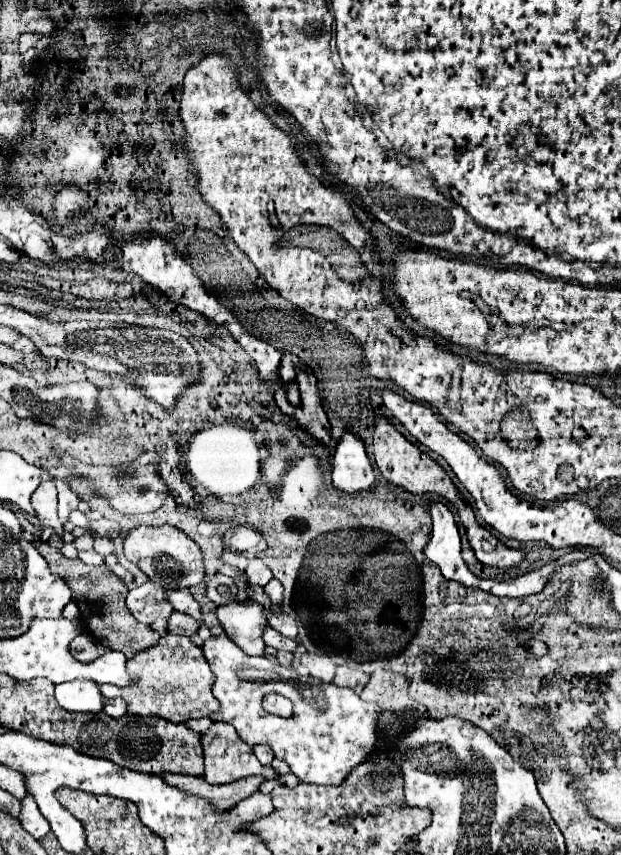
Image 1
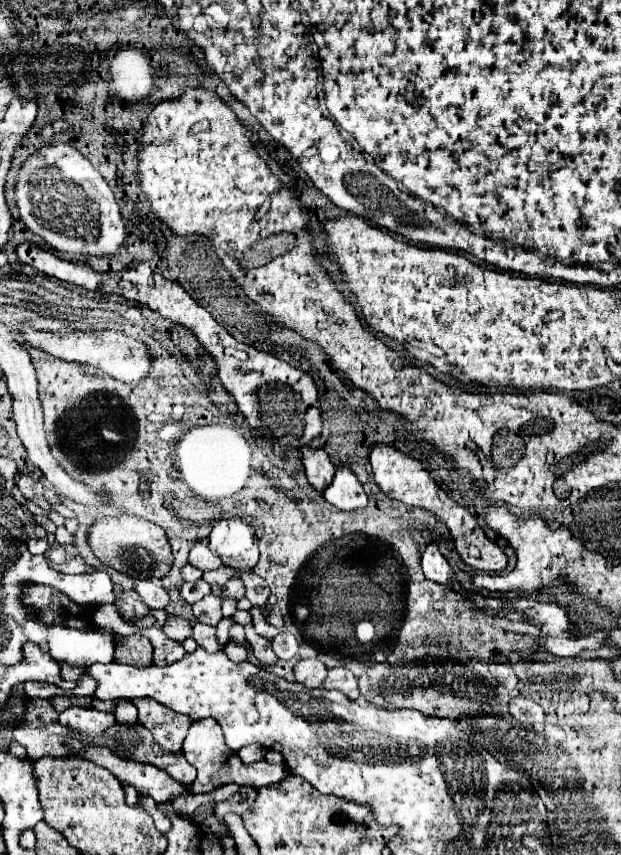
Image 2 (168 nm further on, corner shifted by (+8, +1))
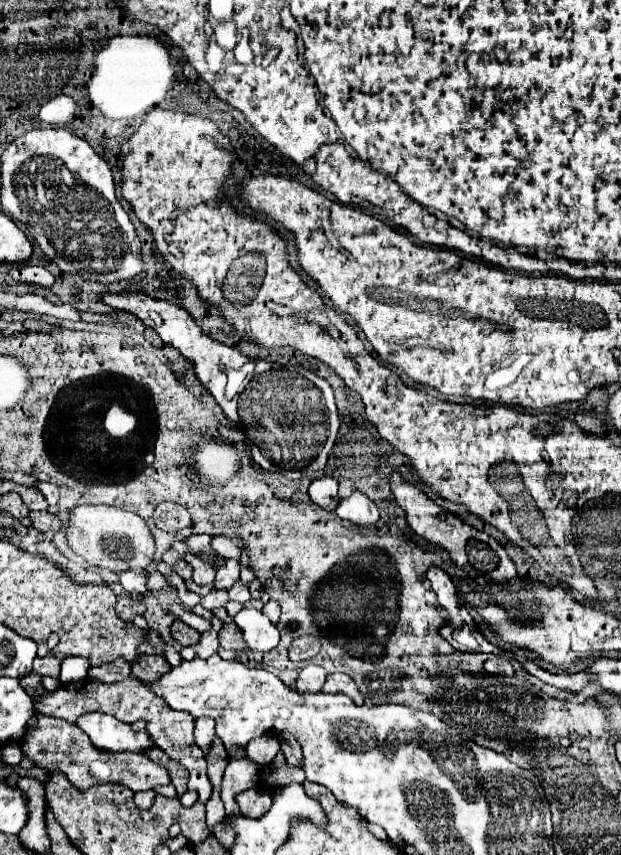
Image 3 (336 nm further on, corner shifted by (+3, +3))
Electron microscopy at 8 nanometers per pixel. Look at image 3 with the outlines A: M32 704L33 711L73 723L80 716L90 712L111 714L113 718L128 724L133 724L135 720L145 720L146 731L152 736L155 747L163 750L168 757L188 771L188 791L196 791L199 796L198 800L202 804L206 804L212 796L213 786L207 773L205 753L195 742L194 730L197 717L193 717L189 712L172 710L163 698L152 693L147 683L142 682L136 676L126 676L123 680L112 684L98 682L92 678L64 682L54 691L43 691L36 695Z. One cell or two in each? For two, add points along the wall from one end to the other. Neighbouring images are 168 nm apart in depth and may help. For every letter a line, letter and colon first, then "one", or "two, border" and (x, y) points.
A: one

